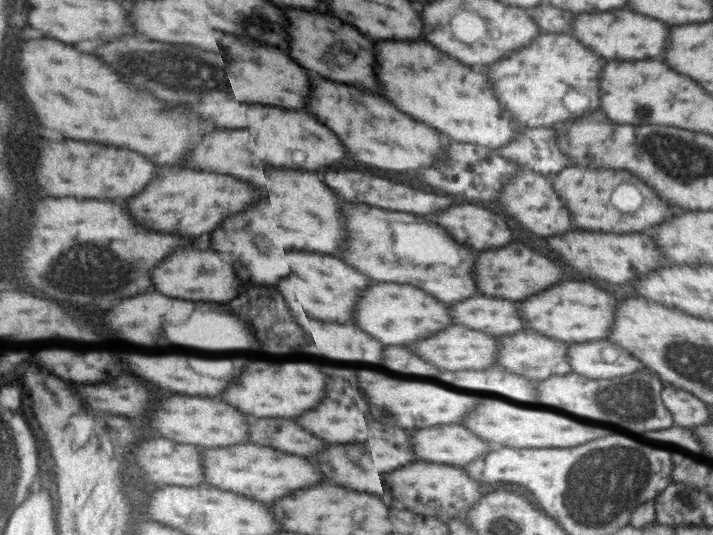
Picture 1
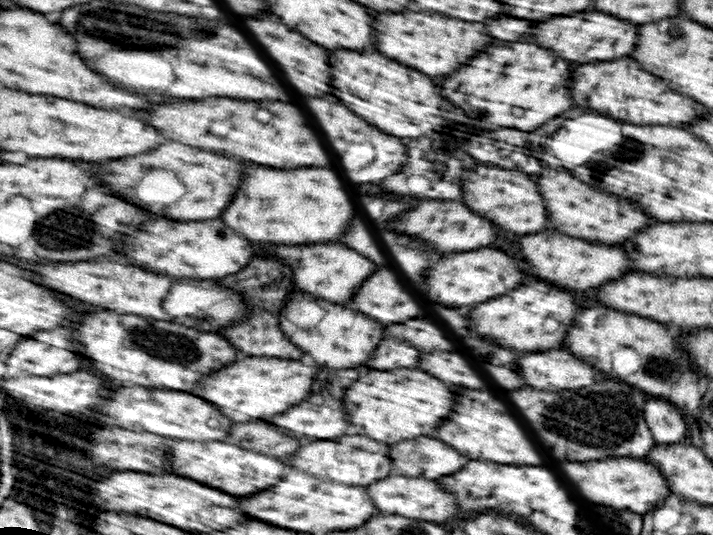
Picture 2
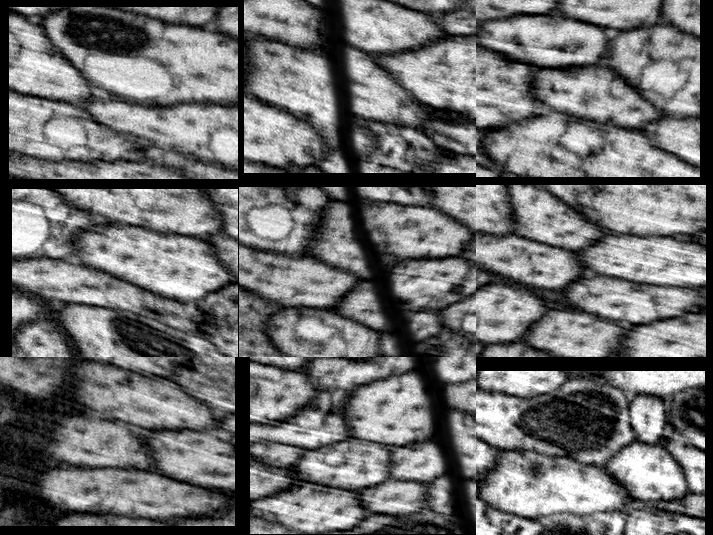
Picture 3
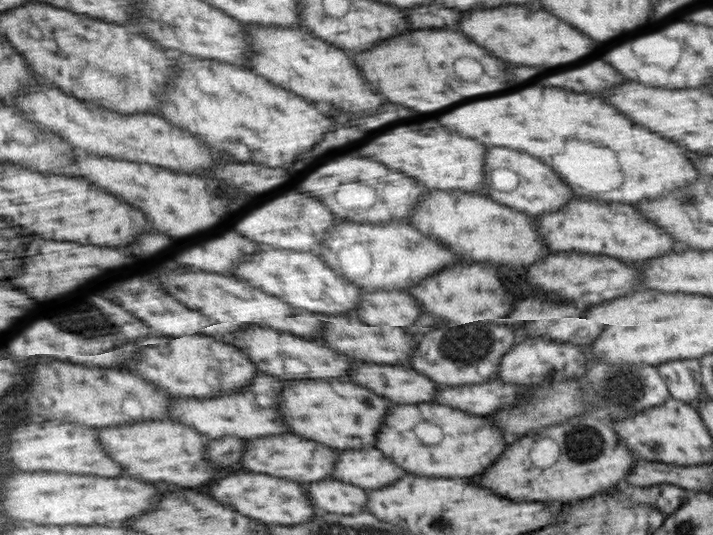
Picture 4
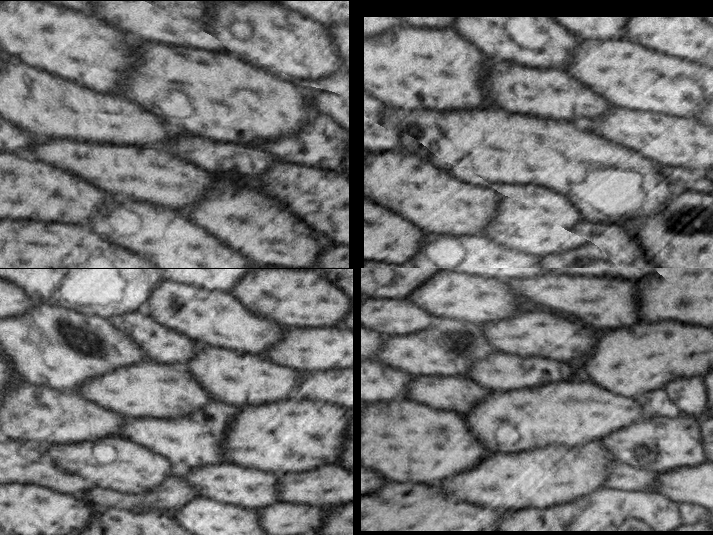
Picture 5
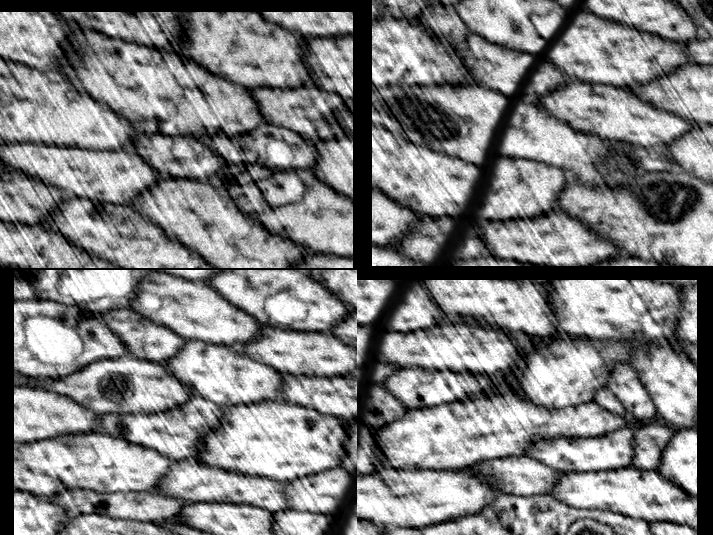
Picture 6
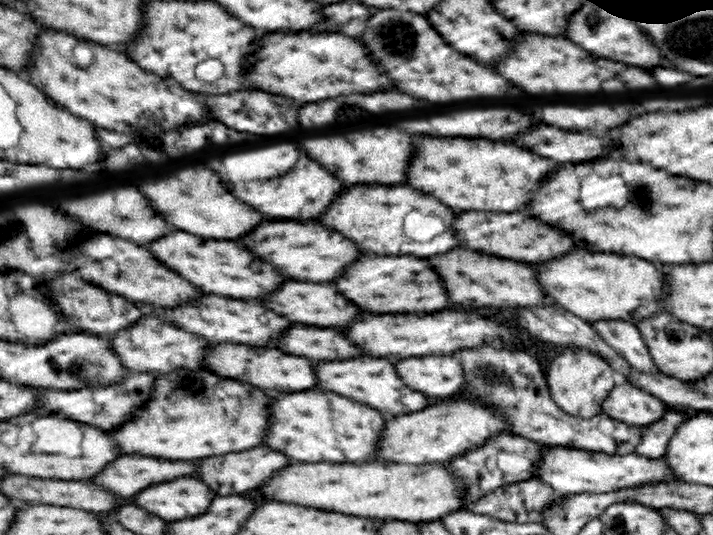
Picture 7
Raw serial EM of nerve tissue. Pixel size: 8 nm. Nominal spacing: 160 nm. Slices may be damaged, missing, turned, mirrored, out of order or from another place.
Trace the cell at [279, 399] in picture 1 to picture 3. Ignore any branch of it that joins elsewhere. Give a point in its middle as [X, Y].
[258, 394]

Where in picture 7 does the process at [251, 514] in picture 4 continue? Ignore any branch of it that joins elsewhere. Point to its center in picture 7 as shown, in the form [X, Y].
[185, 498]

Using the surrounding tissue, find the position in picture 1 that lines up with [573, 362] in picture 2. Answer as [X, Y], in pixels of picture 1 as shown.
[594, 352]

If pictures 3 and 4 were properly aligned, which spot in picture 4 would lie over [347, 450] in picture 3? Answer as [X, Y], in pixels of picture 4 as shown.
[323, 444]

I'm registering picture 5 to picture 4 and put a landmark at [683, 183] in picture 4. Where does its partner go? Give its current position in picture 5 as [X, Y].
[704, 204]

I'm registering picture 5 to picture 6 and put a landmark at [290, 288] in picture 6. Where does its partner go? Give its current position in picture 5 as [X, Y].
[272, 286]

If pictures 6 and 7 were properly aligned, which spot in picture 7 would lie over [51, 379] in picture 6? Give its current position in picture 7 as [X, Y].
[29, 358]

